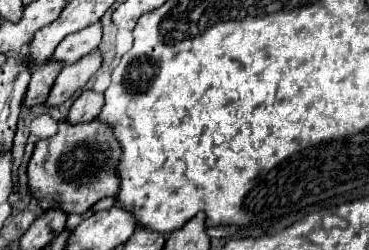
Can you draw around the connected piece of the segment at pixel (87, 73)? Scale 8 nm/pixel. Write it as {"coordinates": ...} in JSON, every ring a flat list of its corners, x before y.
{"coordinates":[[93,51,91,55,85,55,79,61,65,65,63,71,59,73,59,79,55,81,55,87,51,89,47,105,57,107,65,103,75,91,85,87,85,83,93,77,93,73,101,67,101,63,103,63,101,51]]}

